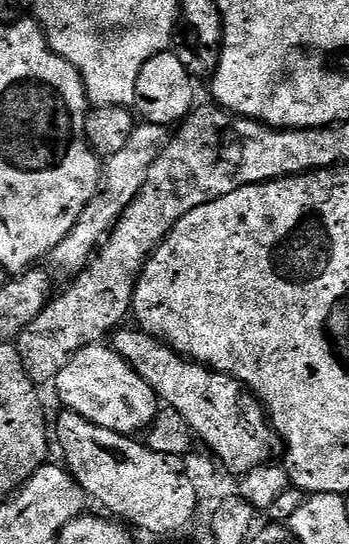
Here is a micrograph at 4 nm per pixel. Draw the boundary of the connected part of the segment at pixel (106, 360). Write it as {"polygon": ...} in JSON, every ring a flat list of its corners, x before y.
{"polygon":[[105,343,73,353,67,367,59,371,55,388,66,410,83,415,83,419,99,427,126,435,148,430,159,408,155,391,151,391,151,387,131,371,129,364]]}

